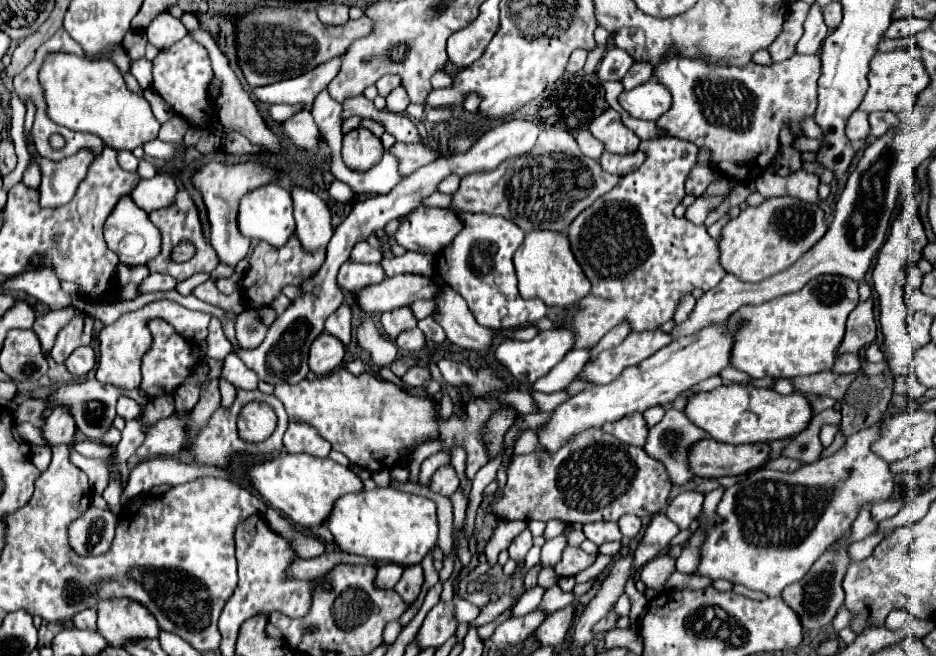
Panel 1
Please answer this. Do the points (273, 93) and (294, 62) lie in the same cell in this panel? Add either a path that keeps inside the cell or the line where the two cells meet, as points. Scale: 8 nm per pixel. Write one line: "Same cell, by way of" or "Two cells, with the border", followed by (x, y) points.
Two cells, with the border (252, 88), (267, 86), (268, 84), (274, 84), (274, 82), (281, 82), (282, 80), (301, 76), (303, 73), (309, 72), (322, 64)

